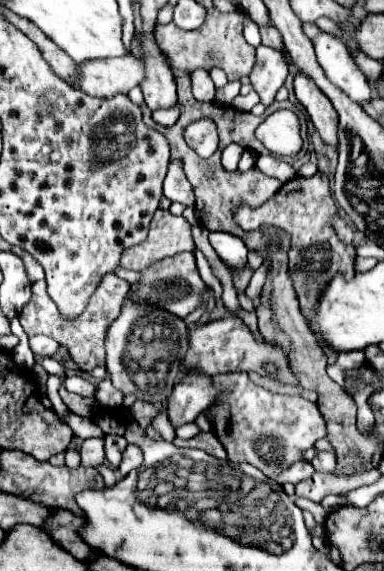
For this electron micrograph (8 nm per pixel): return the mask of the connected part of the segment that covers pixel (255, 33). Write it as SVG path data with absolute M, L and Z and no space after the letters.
M249 17L245 19L245 41L249 45L253 45L253 47L257 47L261 43L261 39L259 39L259 27Z

